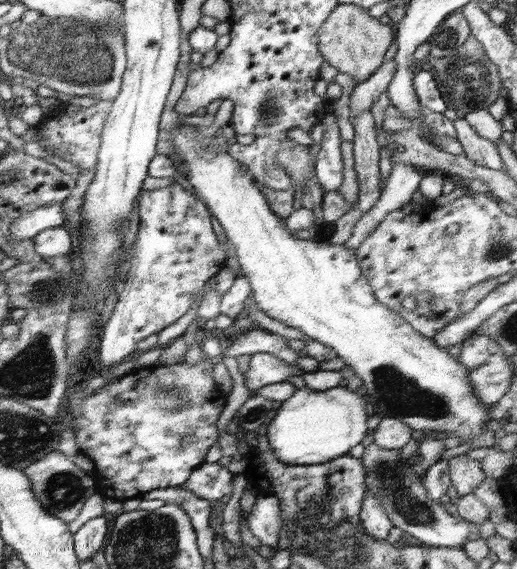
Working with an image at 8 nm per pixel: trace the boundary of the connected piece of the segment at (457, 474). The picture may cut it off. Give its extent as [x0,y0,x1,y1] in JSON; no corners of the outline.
[448,456,486,496]

